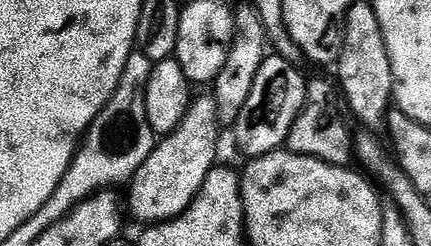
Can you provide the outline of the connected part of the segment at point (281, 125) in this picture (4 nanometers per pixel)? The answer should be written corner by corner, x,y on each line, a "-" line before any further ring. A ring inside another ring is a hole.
271,54
264,59
261,70
257,70
253,90
249,90
249,99
245,101
245,110
241,110
241,118
237,118
233,126
235,144
244,152
244,157
264,156
286,145
289,130
307,100
307,80
295,67
284,56

